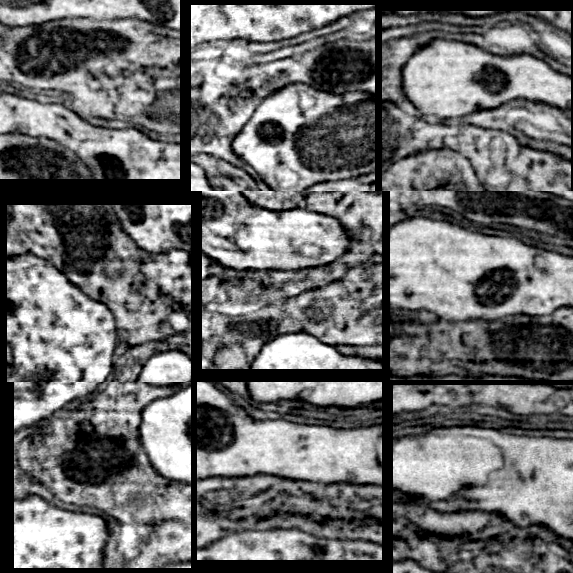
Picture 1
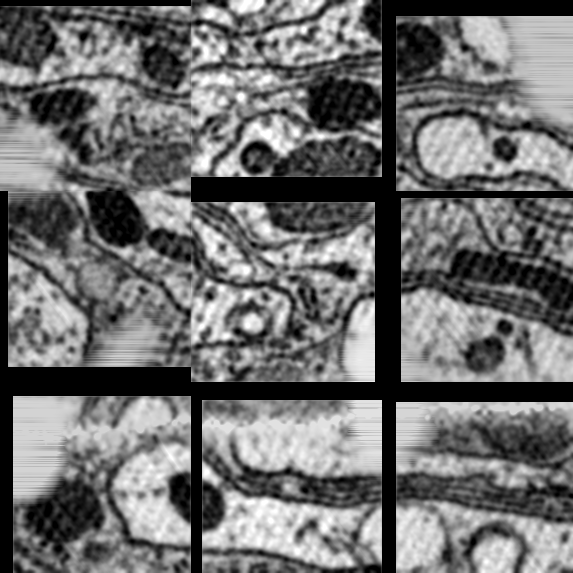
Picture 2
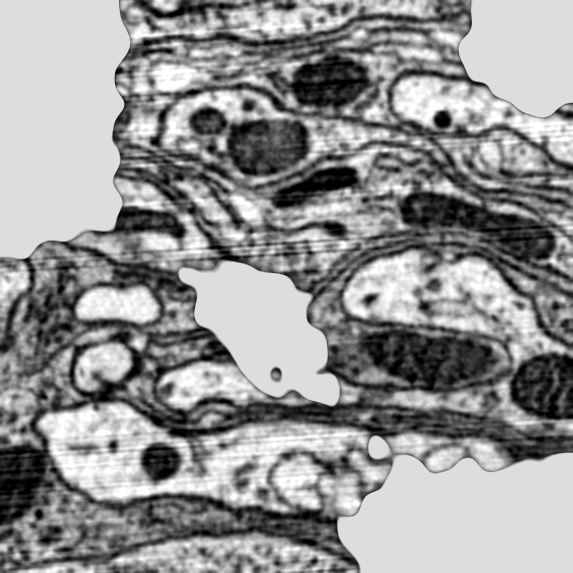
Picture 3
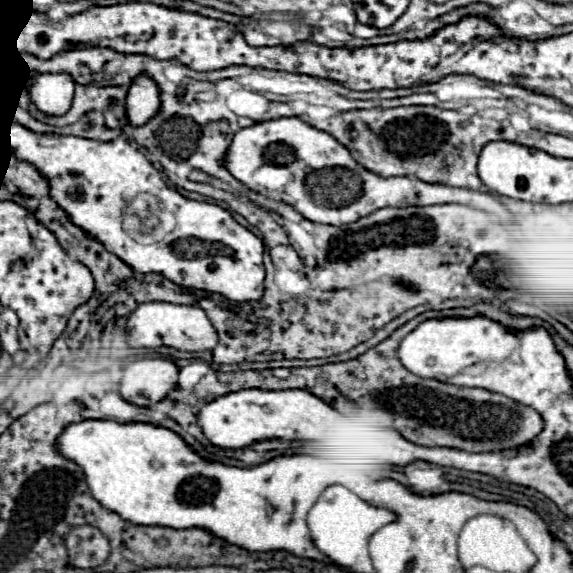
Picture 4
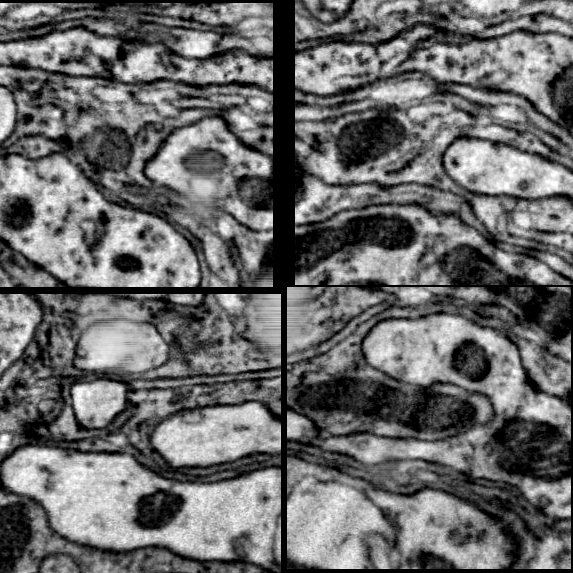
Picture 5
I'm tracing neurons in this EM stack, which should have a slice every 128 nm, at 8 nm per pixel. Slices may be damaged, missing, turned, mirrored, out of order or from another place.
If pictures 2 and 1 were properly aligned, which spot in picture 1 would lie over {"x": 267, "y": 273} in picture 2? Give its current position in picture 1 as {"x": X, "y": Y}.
{"x": 303, "y": 199}

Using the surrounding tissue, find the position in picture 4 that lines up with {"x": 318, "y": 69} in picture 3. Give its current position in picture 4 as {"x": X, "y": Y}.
{"x": 403, "y": 117}

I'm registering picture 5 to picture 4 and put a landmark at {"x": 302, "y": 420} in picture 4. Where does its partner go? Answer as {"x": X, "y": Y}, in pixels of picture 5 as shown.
{"x": 264, "y": 431}

